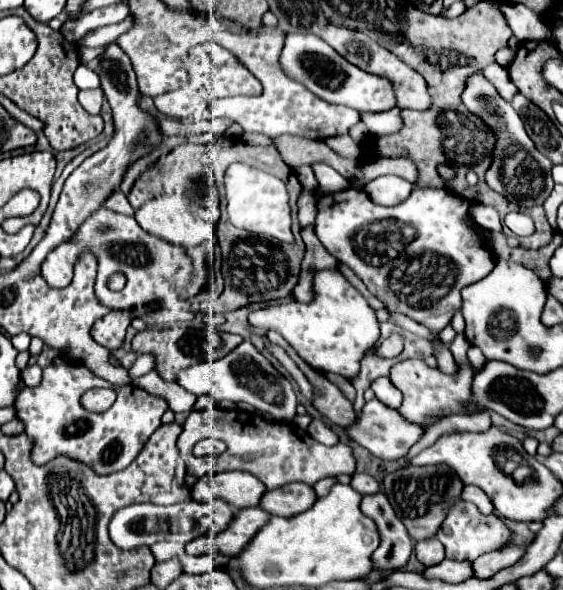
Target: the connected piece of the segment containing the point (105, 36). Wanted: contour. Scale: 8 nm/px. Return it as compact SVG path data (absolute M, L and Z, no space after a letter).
M126 18L124 22L120 24L114 24L114 26L106 26L106 28L98 28L94 32L88 32L86 36L81 39L81 45L88 46L88 48L96 48L96 46L106 46L108 42L114 42L120 34L124 34L130 26L132 26L134 18Z

